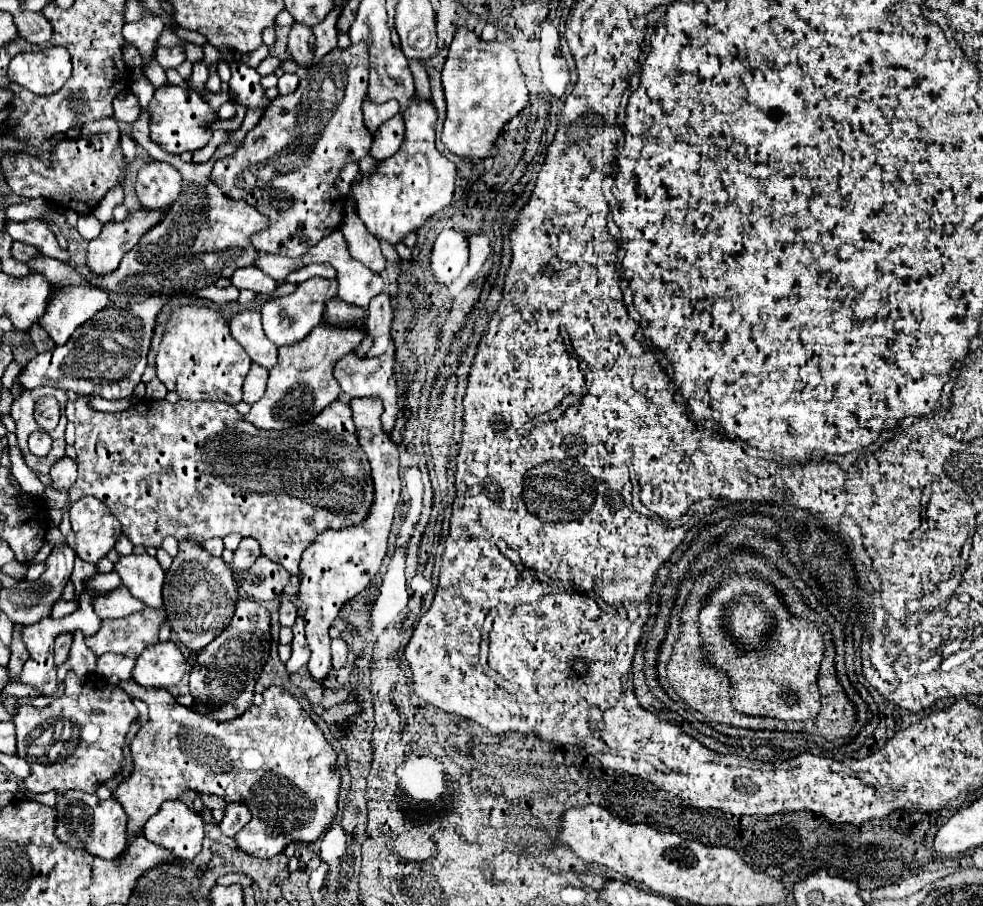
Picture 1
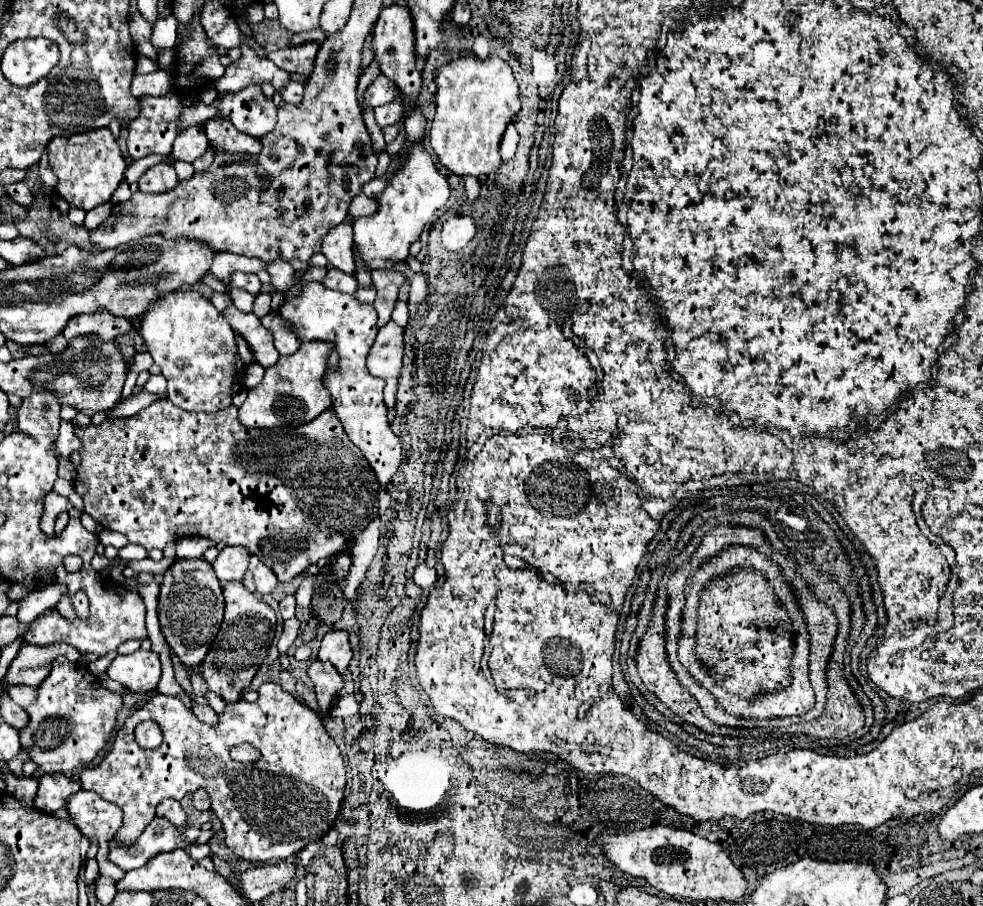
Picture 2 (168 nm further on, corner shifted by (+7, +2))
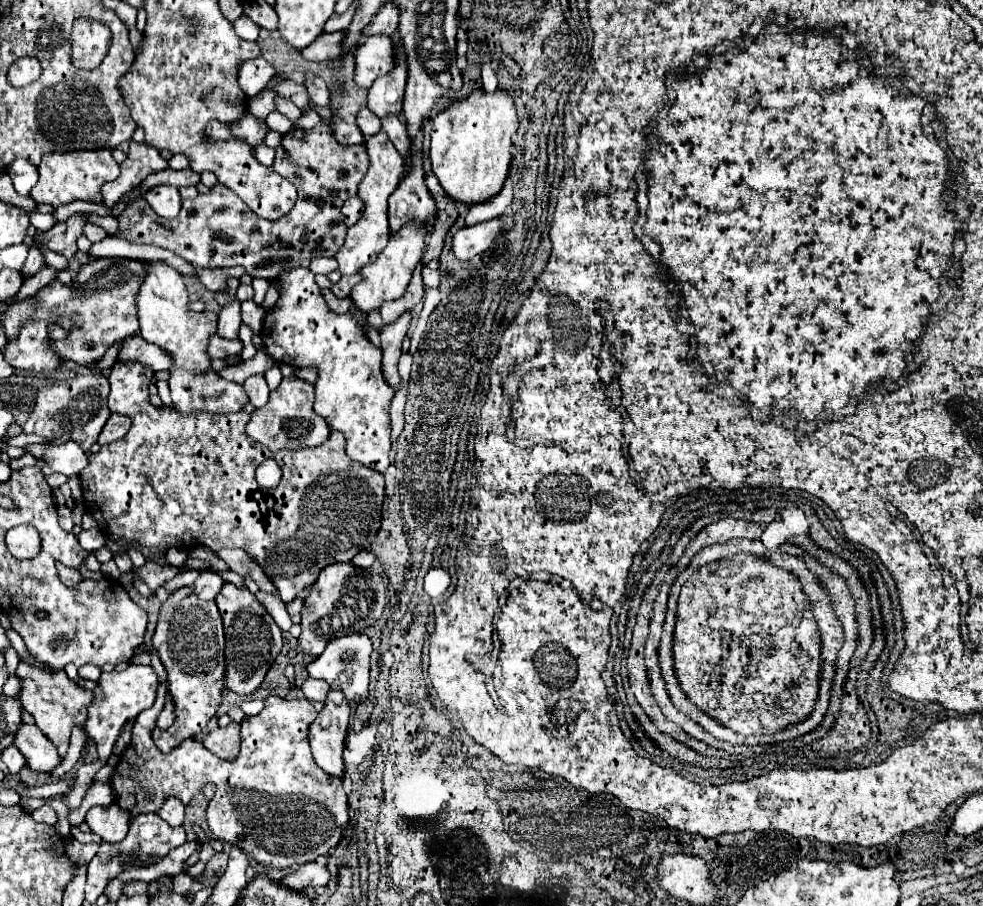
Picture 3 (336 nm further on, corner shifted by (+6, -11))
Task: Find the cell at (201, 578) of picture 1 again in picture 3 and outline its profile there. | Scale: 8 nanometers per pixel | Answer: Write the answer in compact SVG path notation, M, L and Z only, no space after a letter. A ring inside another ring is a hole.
M181 587L169 595L161 605L159 623L153 635L153 647L159 651L169 677L169 693L175 701L175 723L161 731L153 729L153 741L159 751L169 753L183 739L195 737L203 731L207 721L217 713L223 693L225 671L225 637L223 621L217 603L203 603L193 587Z

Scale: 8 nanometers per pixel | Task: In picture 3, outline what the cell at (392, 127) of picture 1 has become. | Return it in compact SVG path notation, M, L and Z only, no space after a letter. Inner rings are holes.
M371 35L367 37L355 53L355 83L369 89L377 75L389 75L397 65L397 49L391 37Z

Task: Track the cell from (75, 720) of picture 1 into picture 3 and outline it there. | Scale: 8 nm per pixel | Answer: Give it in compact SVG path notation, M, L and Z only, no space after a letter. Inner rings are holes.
M19 663L17 677L21 679L21 705L35 719L35 725L45 733L45 737L57 747L59 757L63 759L69 749L69 737L73 727L85 729L89 719L89 705L93 703L93 691L83 689L77 681L69 679L65 671L47 673L43 669L31 667L27 663Z

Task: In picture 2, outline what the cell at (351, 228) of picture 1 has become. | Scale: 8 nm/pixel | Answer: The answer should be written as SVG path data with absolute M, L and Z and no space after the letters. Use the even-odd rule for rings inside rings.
M374 270L372 272L372 280L376 286L376 300L374 300L374 308L378 312L378 324L384 326L394 310L394 304L398 300L398 292L406 280L406 276L402 272L394 272L394 270Z

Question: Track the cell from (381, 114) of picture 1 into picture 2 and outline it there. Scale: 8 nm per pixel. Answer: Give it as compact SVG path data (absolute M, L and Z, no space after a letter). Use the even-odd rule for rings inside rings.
M378 74L364 92L364 106L370 106L370 108L384 106L396 100L398 92L400 90L396 88L396 84L392 84L392 80L388 80L384 74Z

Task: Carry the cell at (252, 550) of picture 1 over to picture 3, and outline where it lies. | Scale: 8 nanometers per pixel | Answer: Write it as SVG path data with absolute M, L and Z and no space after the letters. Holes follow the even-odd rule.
M203 571L197 581L193 583L193 589L197 593L199 599L203 601L209 601L209 599L215 599L217 593L221 591L221 587L225 585L225 579L219 575L219 573L213 573L213 571Z

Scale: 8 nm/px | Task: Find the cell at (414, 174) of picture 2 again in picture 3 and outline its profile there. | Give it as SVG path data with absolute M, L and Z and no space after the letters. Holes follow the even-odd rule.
M407 221L397 233L393 233L389 237L387 247L377 255L375 261L371 261L369 265L363 265L359 269L361 275L361 283L357 283L351 291L351 299L353 303L361 309L361 311L371 311L371 309L379 309L379 305L383 301L391 301L395 297L401 297L405 293L405 287L409 285L409 279L413 275L413 269L417 267L417 263L421 261L423 249L425 249L425 237L427 237L429 229L425 227L425 223L419 221Z

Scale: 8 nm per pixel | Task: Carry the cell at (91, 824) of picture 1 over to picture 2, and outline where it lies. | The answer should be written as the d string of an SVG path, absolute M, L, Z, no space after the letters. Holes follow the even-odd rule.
M80 790L78 794L74 794L68 800L66 808L72 814L78 830L84 836L88 836L90 840L100 842L100 850L98 850L96 860L100 862L102 874L112 876L116 882L122 880L124 870L118 870L114 864L110 864L106 860L108 840L112 836L116 836L118 828L122 826L122 810L116 804L106 802L104 798L96 796L96 792L86 792L86 790Z

